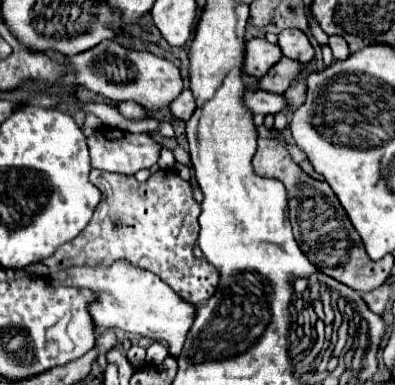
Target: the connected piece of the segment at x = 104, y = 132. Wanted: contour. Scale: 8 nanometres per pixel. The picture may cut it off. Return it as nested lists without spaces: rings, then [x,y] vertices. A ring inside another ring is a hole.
[[[101,127],[97,129],[89,139],[89,153],[91,153],[91,167],[111,171],[111,173],[123,173],[123,175],[135,175],[139,169],[149,169],[159,161],[161,145],[149,135],[149,133],[127,133],[113,127]],[[125,137],[125,139],[123,139]]]

